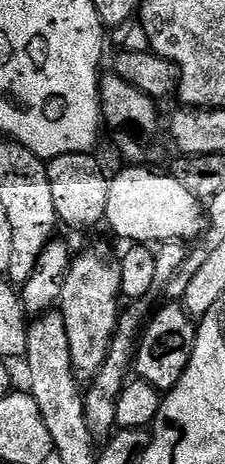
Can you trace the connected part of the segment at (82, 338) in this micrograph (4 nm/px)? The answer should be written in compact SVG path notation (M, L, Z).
M86 252L83 256L75 255L70 261L70 273L68 278L64 282L64 290L62 291L62 299L60 301L60 311L62 317L64 318L64 324L68 330L68 346L72 349L72 366L74 367L74 374L78 377L79 381L82 382L93 382L96 378L96 374L100 374L100 370L104 366L104 362L108 358L110 353L110 347L112 346L112 338L116 334L118 329L118 318L120 315L120 303L118 304L118 299L122 296L122 272L109 260L106 256L97 256L94 252Z

